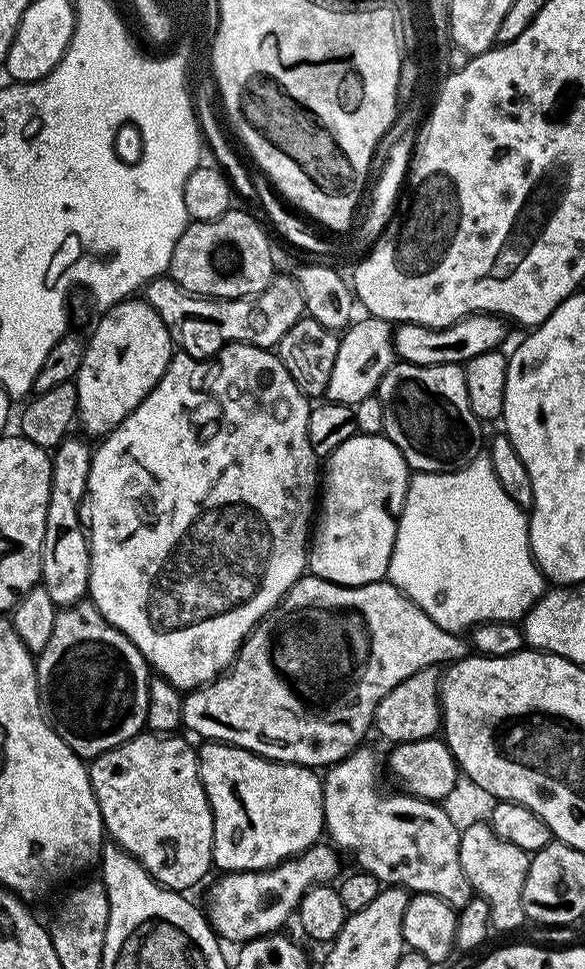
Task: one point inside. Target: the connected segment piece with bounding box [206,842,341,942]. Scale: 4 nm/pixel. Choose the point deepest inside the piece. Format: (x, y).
(242, 906)

